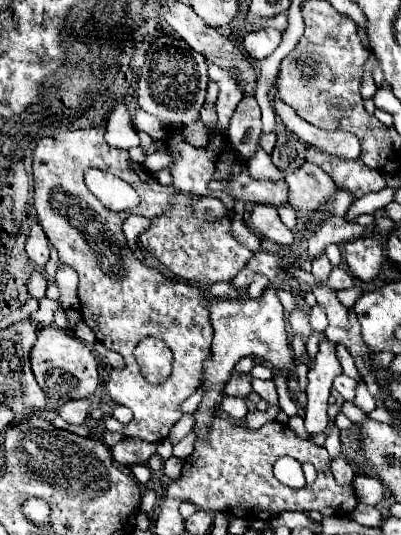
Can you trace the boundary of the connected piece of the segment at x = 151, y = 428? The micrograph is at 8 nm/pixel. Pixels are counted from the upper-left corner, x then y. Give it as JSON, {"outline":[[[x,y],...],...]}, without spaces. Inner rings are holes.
{"outline":[[[106,122],[86,130],[60,132],[52,138],[42,138],[36,144],[36,156],[32,156],[34,208],[38,212],[40,226],[48,234],[52,246],[58,250],[62,262],[74,268],[80,276],[78,296],[84,322],[92,328],[92,332],[98,334],[98,340],[106,348],[120,352],[126,360],[124,370],[110,372],[108,392],[112,400],[128,406],[134,412],[134,420],[124,426],[124,434],[112,433],[111,436],[111,432],[105,430],[104,444],[114,446],[124,436],[160,442],[180,420],[180,404],[196,388],[200,388],[202,364],[212,354],[212,326],[208,312],[204,310],[200,288],[164,278],[158,270],[140,264],[138,258],[128,250],[122,234],[124,220],[130,214],[152,219],[164,212],[174,186],[158,184],[146,172],[146,168],[134,164],[124,150],[106,144],[104,132]],[[90,168],[114,172],[118,178],[130,180],[134,190],[140,194],[140,206],[124,212],[106,210],[106,206],[102,206],[102,202],[98,202],[98,198],[86,190],[84,172]],[[146,336],[162,338],[174,354],[174,370],[160,386],[152,386],[144,380],[132,354],[136,344]]]}

